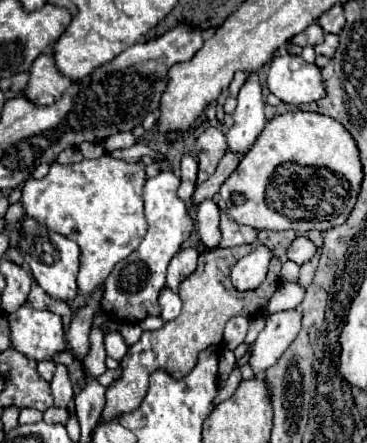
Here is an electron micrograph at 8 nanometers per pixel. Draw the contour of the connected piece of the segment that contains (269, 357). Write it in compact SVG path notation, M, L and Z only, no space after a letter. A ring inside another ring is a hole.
M295 309L267 317L267 325L259 333L249 357L249 365L255 375L267 371L271 365L277 363L277 359L287 351L287 347L297 337L299 327L301 315Z

